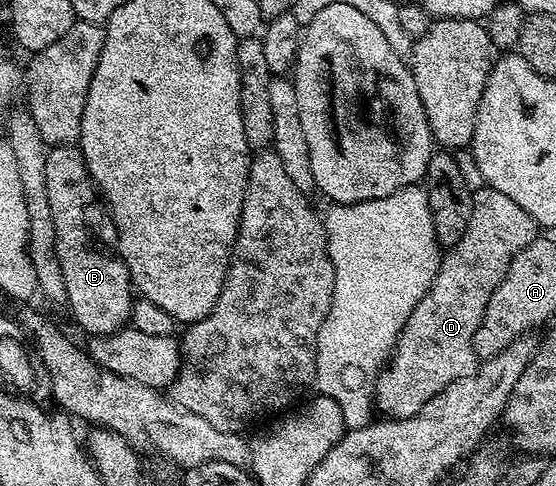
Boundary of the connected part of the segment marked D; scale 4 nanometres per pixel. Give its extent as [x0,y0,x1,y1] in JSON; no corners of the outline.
[375,187,539,420]

